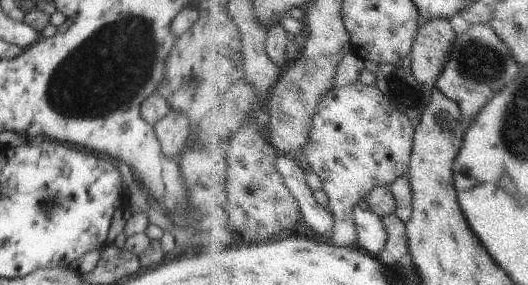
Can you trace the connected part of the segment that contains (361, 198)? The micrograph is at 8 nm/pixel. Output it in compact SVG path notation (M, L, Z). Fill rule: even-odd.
M359 81L353 85L332 89L326 94L316 113L310 133L311 141L305 147L305 156L322 180L323 190L329 197L331 209L336 215L337 227L333 239L337 245L358 244L355 209L366 200L369 201L370 195L379 186L392 187L398 179L409 175L416 147L416 129L414 121L406 113L397 109L379 86L367 86Z

